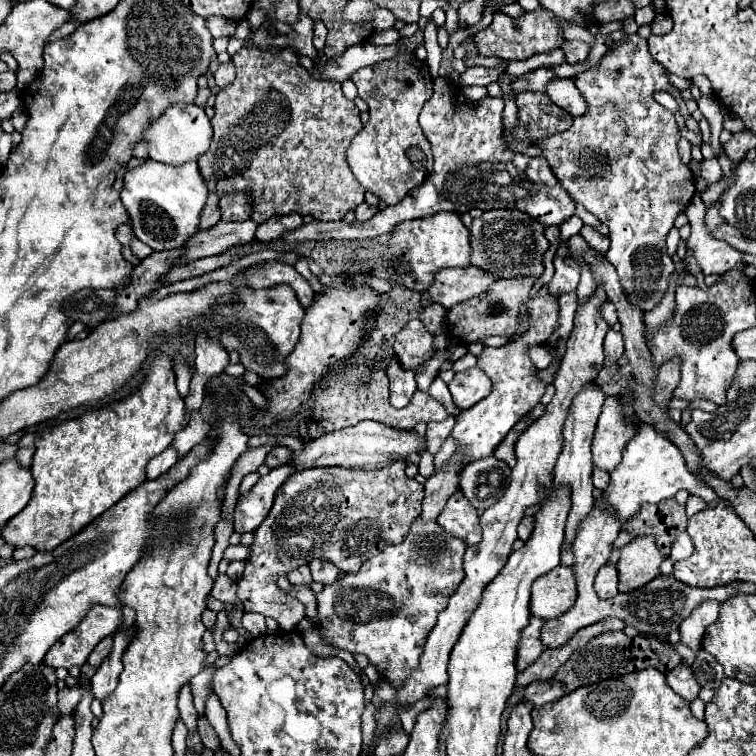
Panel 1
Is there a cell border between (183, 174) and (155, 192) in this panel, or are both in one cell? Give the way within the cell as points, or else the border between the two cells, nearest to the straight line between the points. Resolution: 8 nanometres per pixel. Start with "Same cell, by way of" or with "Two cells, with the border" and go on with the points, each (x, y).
Same cell, by way of (175, 192)

